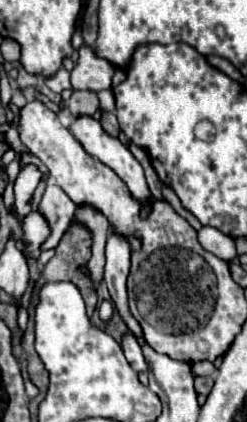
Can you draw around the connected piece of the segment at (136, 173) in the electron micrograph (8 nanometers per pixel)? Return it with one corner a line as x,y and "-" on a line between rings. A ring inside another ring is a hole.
78,116
72,122
70,130
90,156
94,156
100,162
104,162
106,166
110,166
128,184
132,196
136,196
142,202
150,196
140,162
132,156
132,152
118,138
110,136
102,128
100,120
96,120
92,116

